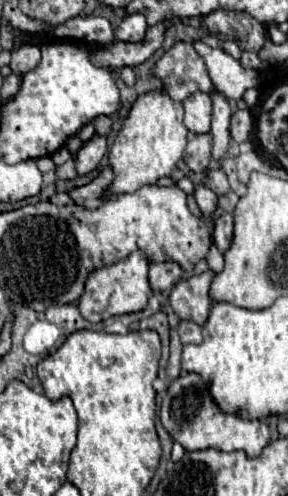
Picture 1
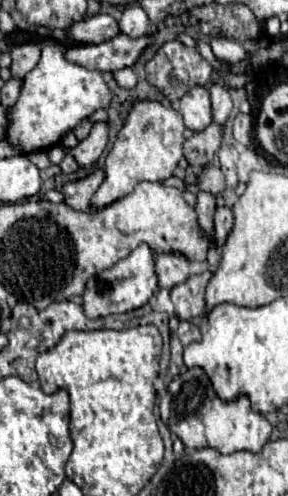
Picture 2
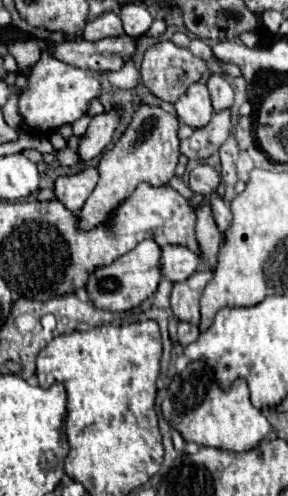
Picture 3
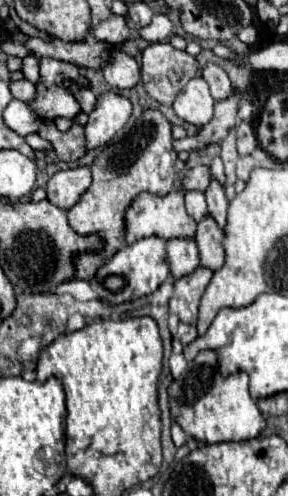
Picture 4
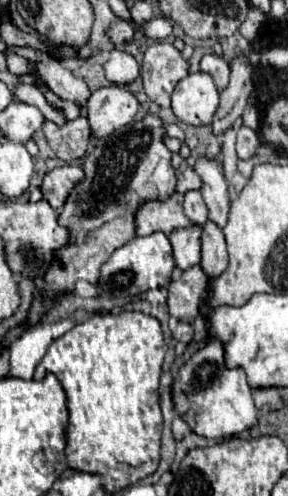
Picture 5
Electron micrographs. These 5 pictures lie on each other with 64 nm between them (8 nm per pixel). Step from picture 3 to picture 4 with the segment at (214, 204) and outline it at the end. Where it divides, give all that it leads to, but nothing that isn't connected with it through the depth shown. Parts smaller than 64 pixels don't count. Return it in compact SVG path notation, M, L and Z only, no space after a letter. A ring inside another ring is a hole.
M212 176L210 186L204 192L206 204L208 204L208 214L218 222L220 228L226 226L226 210L228 210L228 200L224 194L224 186Z

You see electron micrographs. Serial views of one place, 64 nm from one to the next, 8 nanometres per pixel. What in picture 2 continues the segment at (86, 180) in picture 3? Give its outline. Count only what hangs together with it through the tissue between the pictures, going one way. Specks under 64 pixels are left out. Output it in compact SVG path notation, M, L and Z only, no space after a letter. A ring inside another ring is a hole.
M94 168L92 174L88 174L86 178L74 180L74 182L66 182L60 192L64 196L64 202L80 212L88 212L90 210L90 198L92 194L98 190L98 186L104 180L104 172L100 168Z

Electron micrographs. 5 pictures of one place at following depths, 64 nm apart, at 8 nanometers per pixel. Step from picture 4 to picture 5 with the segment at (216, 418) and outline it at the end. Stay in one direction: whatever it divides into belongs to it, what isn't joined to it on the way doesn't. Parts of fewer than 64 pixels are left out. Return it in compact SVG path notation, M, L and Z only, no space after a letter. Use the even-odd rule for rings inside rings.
M208 336L204 348L196 350L178 370L172 384L172 400L178 416L182 416L188 426L204 438L224 440L242 434L256 424L256 406L246 374L242 368L228 368L224 364L222 342L214 336Z

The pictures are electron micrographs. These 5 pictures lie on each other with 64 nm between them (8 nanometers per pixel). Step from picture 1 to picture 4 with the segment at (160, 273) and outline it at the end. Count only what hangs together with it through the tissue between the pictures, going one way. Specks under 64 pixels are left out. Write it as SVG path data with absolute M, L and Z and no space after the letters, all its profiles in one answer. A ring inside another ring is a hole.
M172 238L168 240L168 262L174 278L182 278L200 266L198 246L194 238Z

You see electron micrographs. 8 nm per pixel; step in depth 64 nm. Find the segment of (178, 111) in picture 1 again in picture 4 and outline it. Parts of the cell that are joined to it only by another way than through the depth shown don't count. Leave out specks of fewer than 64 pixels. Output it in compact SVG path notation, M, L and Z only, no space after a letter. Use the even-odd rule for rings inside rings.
M146 110L138 118L136 126L128 132L128 136L114 144L112 150L98 152L98 156L90 164L92 184L66 214L76 234L96 234L100 240L104 240L104 246L98 252L78 252L76 256L72 256L76 280L92 280L96 270L124 246L124 214L138 194L150 192L156 196L166 196L174 190L176 158L178 156L172 148L172 124L158 110Z

